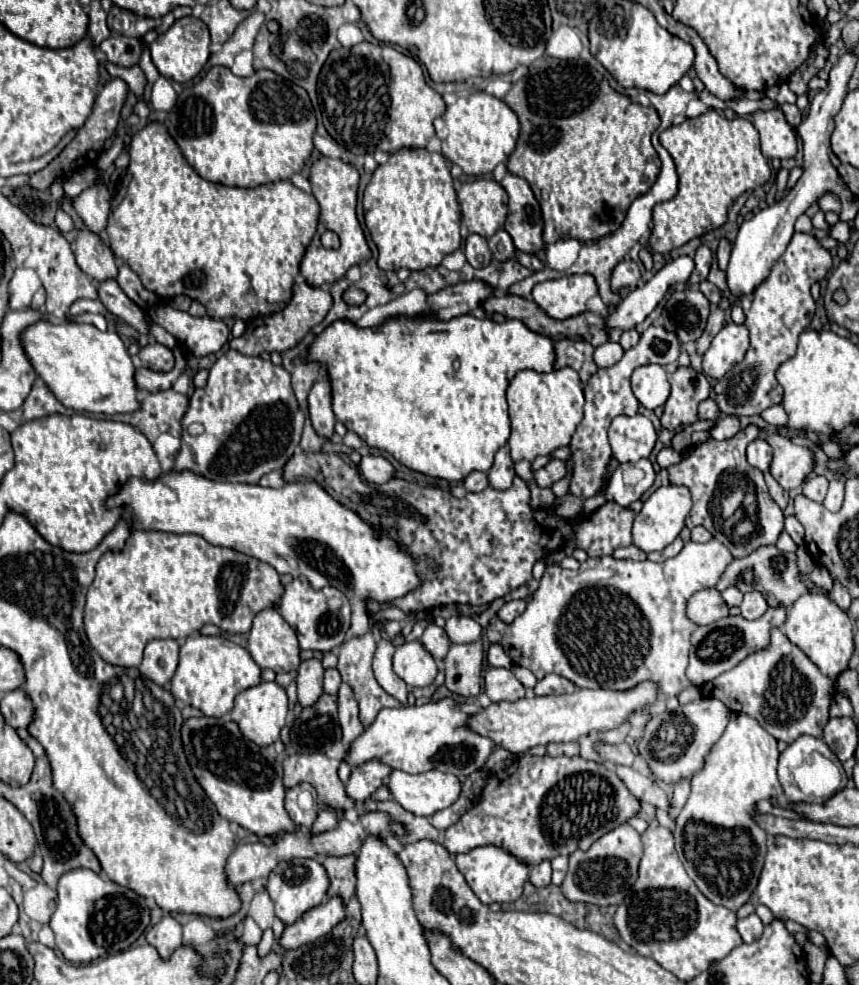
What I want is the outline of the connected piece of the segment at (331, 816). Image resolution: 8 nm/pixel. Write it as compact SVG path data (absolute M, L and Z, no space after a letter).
M321 811L319 817L317 817L317 821L313 823L311 831L313 831L313 835L321 835L321 833L325 833L325 831L337 829L337 825L339 825L339 817L335 817L335 813L331 813L331 811Z

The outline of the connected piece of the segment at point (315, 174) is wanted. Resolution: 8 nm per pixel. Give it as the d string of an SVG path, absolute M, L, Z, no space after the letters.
M319 157L313 167L311 167L311 175L309 175L311 187L313 187L313 195L321 205L321 219L319 219L319 233L323 233L321 229L331 229L339 235L341 239L341 247L335 251L325 249L319 243L319 233L313 237L313 241L309 243L303 261L301 261L301 275L305 277L305 281L309 285L323 285L323 283L335 283L337 279L341 279L345 275L345 271L361 261L367 261L371 257L371 251L367 247L365 235L361 231L361 225L357 221L357 185L359 185L359 173L353 165L343 163L341 159L329 159L329 157Z

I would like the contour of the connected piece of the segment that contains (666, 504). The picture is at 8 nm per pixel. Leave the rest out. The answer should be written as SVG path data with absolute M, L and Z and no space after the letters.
M675 485L659 487L643 503L643 509L633 523L633 545L637 545L645 553L663 551L681 533L689 509L691 509L691 495L689 495L687 487L675 487Z

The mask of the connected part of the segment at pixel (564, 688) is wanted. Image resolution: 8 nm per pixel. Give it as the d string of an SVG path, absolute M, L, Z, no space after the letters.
M547 675L543 681L539 681L535 685L533 691L535 691L535 695L563 695L563 693L573 693L575 689L577 687L571 681L559 677L559 675Z

